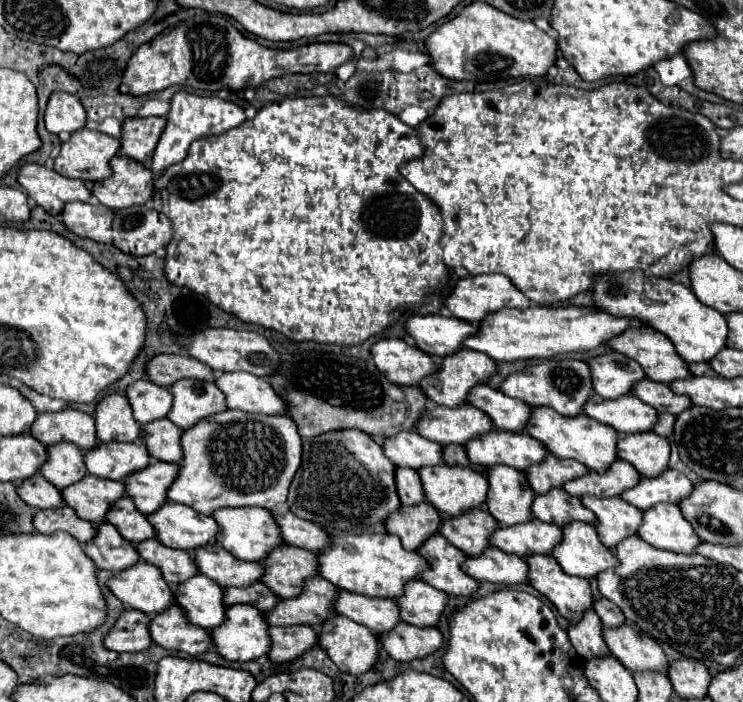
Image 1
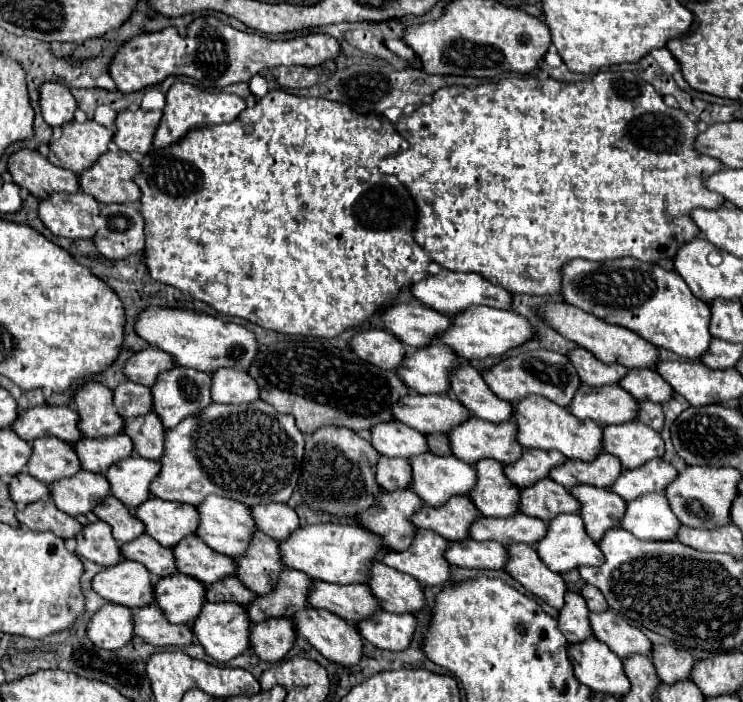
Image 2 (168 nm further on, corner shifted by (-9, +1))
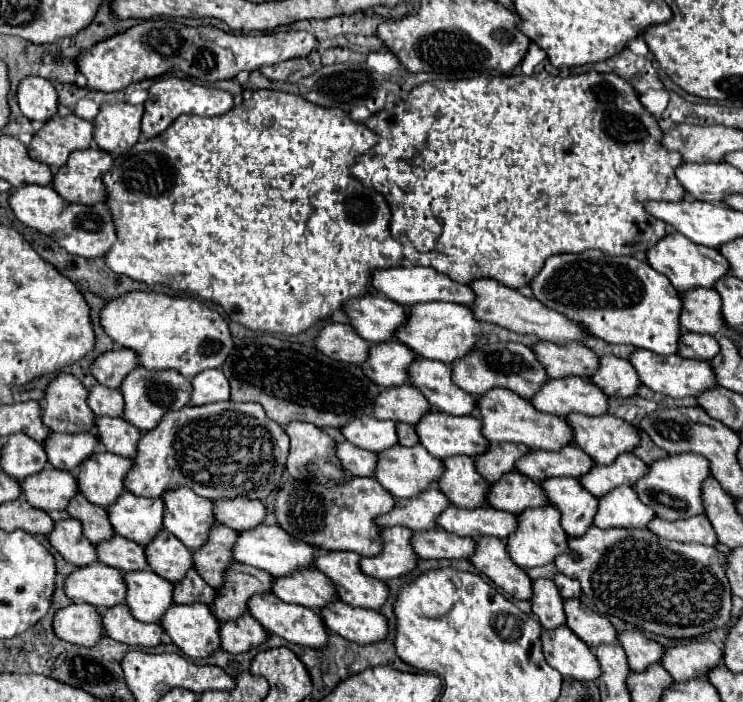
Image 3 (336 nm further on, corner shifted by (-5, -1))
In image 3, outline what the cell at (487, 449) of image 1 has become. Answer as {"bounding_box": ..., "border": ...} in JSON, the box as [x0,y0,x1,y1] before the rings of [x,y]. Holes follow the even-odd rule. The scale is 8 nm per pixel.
{"bounding_box":[414,411,488,459],"border":[[[428,411],[414,429],[420,445],[424,445],[436,459],[446,459],[452,455],[476,457],[488,447],[476,415],[454,417],[440,411]]]}

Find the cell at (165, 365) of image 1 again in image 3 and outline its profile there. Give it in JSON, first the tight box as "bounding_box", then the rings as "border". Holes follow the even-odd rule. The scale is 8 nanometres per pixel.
{"bounding_box":[90,349,138,389],"border":[[[112,349],[102,353],[100,357],[94,359],[94,363],[90,365],[90,373],[96,377],[96,381],[104,387],[110,389],[118,389],[120,383],[124,381],[124,377],[130,373],[132,367],[138,367],[136,361],[136,353],[132,349]]]}

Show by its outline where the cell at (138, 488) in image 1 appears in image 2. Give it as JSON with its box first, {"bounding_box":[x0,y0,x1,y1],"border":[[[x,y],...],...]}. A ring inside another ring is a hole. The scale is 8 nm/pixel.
{"bounding_box":[106,455,160,509],"border":[[[136,455],[112,465],[106,477],[112,485],[112,495],[126,503],[126,507],[136,509],[140,503],[144,503],[144,499],[150,499],[148,485],[152,485],[156,473],[160,473],[158,461],[146,461]]]}

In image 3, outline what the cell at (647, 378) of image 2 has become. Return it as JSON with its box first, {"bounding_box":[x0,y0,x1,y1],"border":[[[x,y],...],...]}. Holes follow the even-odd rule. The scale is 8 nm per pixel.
{"bounding_box":[588,355,640,397],"border":[[[602,355],[596,373],[592,373],[588,381],[596,383],[608,397],[632,397],[640,387],[634,367],[614,355]]]}

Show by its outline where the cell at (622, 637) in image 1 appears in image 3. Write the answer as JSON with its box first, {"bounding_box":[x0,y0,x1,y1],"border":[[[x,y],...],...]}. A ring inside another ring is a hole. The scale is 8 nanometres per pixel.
{"bounding_box":[564,599,618,647],"border":[[[564,599],[564,613],[566,613],[566,627],[576,633],[586,645],[598,647],[600,643],[618,643],[618,633],[612,623],[588,609],[586,603],[580,599]]]}

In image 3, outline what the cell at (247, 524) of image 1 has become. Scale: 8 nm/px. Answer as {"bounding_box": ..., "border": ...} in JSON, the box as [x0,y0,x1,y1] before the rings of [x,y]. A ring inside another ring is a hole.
{"bounding_box":[164,487,216,549],"border":[[[188,487],[168,489],[164,501],[164,529],[180,539],[188,549],[206,543],[208,529],[216,523],[212,517],[212,501],[204,499]]]}

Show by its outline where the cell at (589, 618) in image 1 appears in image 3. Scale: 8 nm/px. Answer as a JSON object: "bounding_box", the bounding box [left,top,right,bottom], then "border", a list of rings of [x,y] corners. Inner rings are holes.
{"bounding_box":[532,579,564,629],"border":[[[534,579],[532,581],[532,613],[538,617],[544,629],[556,629],[564,625],[562,597],[552,579]]]}

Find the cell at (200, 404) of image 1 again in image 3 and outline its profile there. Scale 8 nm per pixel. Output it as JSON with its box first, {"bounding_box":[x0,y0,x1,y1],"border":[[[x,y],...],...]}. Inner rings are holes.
{"bounding_box":[120,367,192,431],"border":[[[136,367],[128,373],[128,377],[120,385],[120,393],[124,397],[124,413],[122,419],[130,425],[136,425],[140,431],[154,429],[164,413],[182,409],[190,401],[192,385],[186,377],[176,371],[148,371],[144,367]]]}

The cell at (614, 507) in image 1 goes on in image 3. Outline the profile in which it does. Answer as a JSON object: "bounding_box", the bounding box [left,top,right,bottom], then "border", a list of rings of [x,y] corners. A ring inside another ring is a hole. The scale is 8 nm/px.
{"bounding_box":[540,477,598,537],"border":[[[556,477],[542,481],[540,487],[544,493],[548,493],[550,505],[562,513],[560,525],[570,537],[580,537],[588,527],[592,527],[598,499],[590,495],[580,481],[572,477]]]}

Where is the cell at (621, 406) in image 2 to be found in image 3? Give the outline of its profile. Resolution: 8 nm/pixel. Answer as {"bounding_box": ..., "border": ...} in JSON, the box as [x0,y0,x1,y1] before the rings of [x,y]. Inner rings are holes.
{"bounding_box":[528,375,608,417],"border":[[[574,375],[564,379],[548,379],[528,401],[532,401],[536,409],[558,417],[566,417],[568,413],[596,417],[604,415],[608,409],[608,397],[596,385],[588,385],[586,379]]]}

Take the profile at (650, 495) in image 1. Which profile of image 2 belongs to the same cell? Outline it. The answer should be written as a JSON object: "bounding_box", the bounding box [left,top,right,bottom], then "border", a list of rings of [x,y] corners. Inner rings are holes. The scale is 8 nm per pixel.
{"bounding_box":[612,459,678,501],"border":[[[652,459],[638,469],[624,471],[620,479],[612,485],[612,491],[618,493],[622,499],[632,501],[644,493],[664,493],[664,487],[668,487],[668,483],[672,483],[676,475],[678,471],[674,469],[674,465],[666,463],[664,459]]]}

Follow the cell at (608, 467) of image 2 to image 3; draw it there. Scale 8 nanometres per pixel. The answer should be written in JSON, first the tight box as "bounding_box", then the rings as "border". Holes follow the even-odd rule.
{"bounding_box":[516,445,594,483],"border":[[[566,445],[560,451],[528,451],[528,457],[520,457],[516,471],[528,475],[532,481],[540,483],[548,477],[582,477],[584,473],[590,471],[594,461],[576,445]]]}

